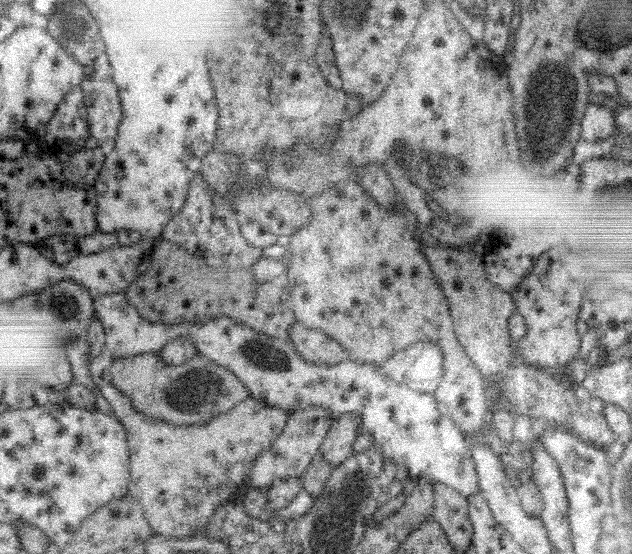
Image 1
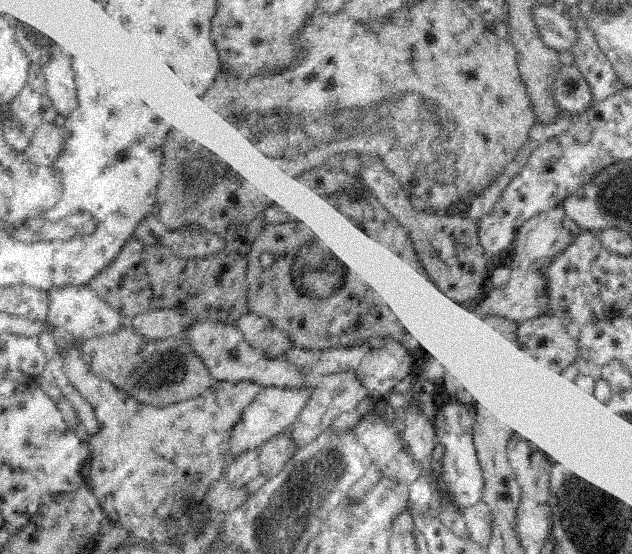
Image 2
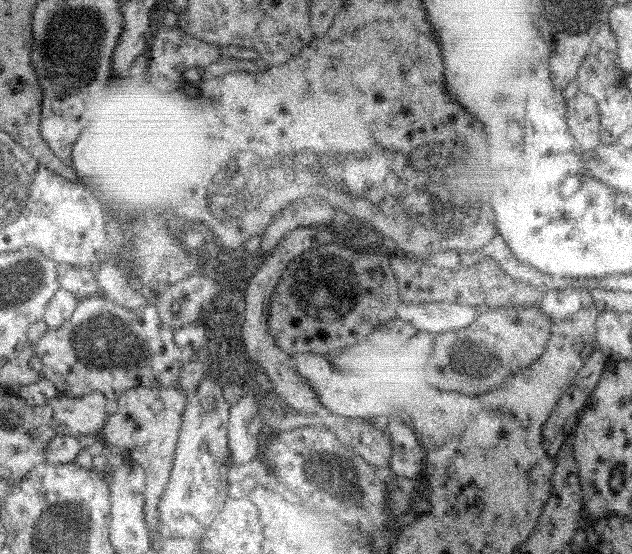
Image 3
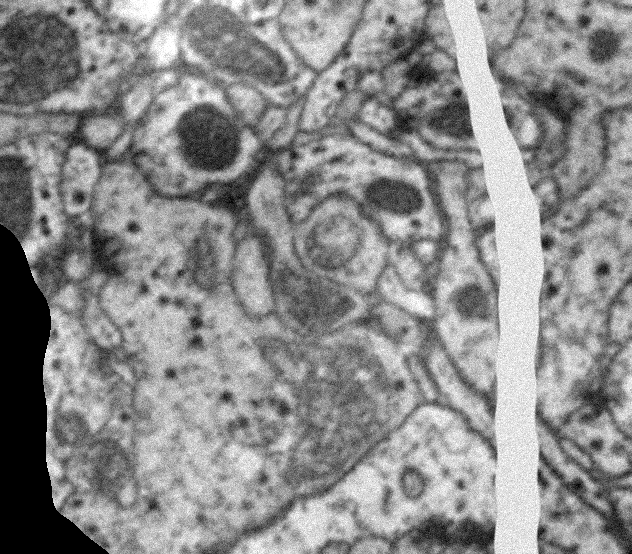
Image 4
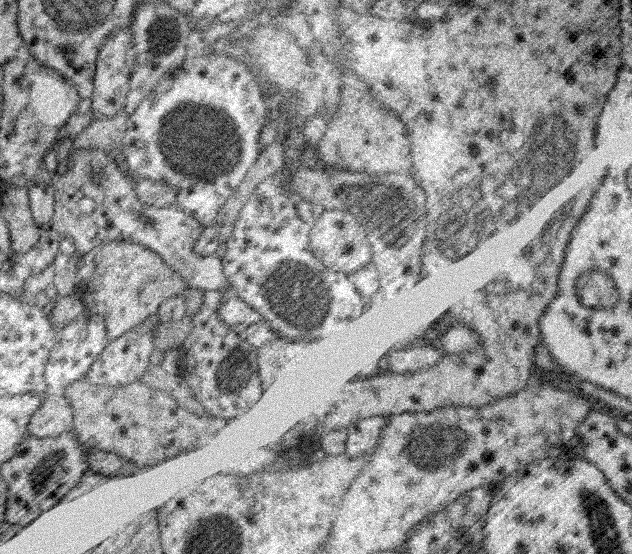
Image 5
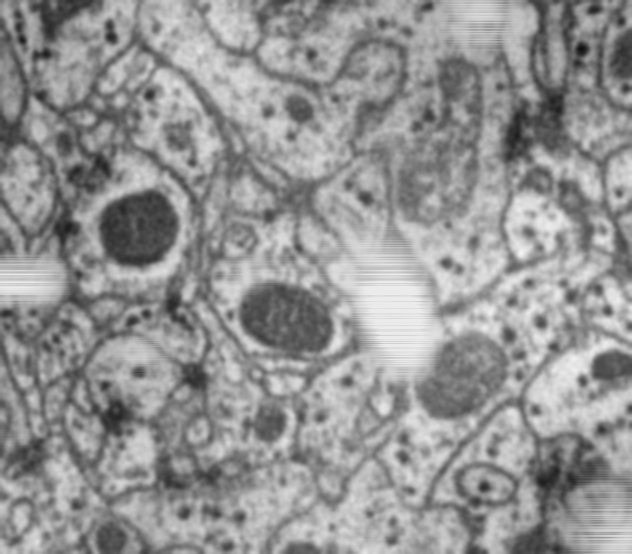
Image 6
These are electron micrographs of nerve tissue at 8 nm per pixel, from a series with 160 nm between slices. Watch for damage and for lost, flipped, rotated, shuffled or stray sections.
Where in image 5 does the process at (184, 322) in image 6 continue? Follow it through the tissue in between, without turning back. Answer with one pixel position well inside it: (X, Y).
(92, 199)

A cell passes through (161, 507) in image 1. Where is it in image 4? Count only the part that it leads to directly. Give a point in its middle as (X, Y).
(584, 254)

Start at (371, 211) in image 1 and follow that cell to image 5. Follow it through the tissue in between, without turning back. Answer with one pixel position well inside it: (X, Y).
(336, 239)

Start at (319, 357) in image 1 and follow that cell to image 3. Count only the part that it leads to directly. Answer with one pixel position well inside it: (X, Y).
(391, 337)

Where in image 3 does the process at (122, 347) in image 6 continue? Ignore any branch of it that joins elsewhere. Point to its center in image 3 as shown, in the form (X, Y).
(145, 426)

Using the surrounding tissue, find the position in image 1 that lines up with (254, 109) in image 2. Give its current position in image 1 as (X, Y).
(265, 146)

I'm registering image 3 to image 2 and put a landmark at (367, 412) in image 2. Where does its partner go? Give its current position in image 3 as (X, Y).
(287, 426)

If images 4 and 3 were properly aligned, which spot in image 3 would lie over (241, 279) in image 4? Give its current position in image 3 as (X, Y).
(291, 196)

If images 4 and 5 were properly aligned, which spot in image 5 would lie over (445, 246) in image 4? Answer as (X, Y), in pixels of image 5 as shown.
(383, 386)

